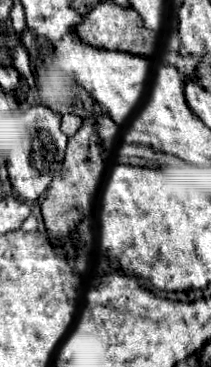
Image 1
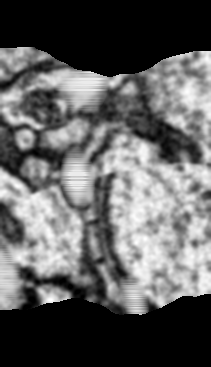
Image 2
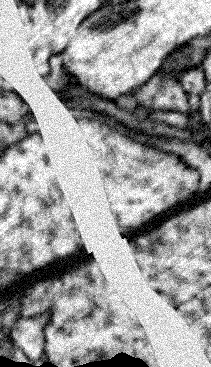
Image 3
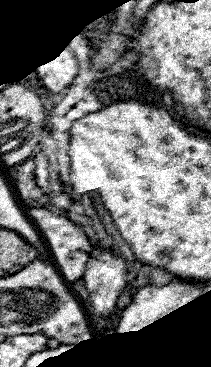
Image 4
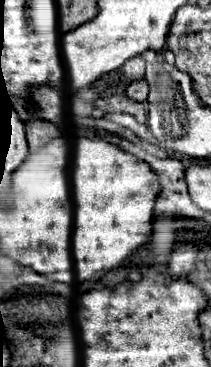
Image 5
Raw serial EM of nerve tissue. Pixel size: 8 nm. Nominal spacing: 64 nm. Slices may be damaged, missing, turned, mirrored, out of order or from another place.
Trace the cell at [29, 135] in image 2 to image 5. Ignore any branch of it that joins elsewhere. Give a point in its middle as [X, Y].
[139, 91]

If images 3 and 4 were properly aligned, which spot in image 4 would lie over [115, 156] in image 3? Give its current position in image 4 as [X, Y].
[130, 196]

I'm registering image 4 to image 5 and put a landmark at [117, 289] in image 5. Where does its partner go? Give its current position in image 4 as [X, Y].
[189, 99]

